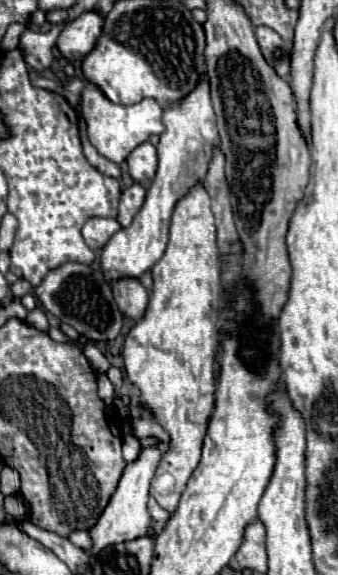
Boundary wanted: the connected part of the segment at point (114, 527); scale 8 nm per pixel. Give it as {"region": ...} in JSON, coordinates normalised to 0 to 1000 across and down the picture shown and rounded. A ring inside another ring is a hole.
{"region":[[[435,776],[417,779],[411,793],[393,803],[376,803],[352,845],[340,852],[340,859],[328,863],[317,883],[305,887],[299,901],[287,904],[287,911],[263,922],[263,932],[275,939],[275,963],[287,963],[293,957],[305,957],[322,946],[346,946],[346,943],[376,943],[411,932],[429,932],[441,915],[447,915],[447,897],[435,887],[435,870],[441,870],[441,842],[447,831],[459,824],[459,814],[476,800],[476,786],[464,776]]]}

